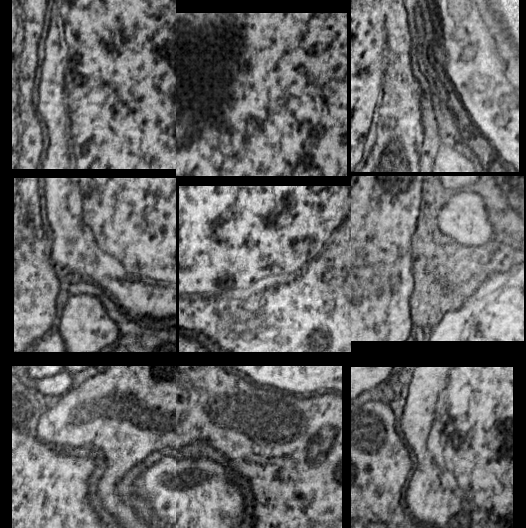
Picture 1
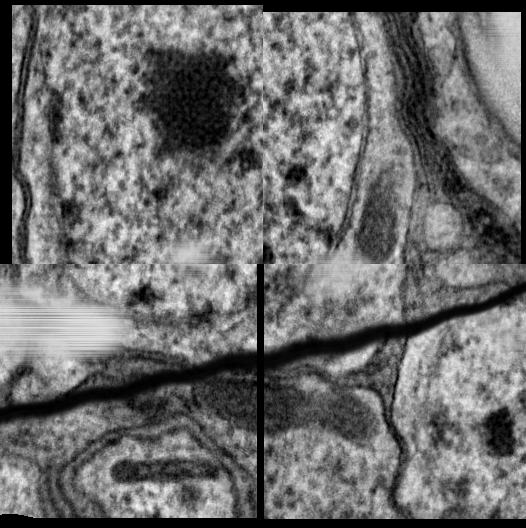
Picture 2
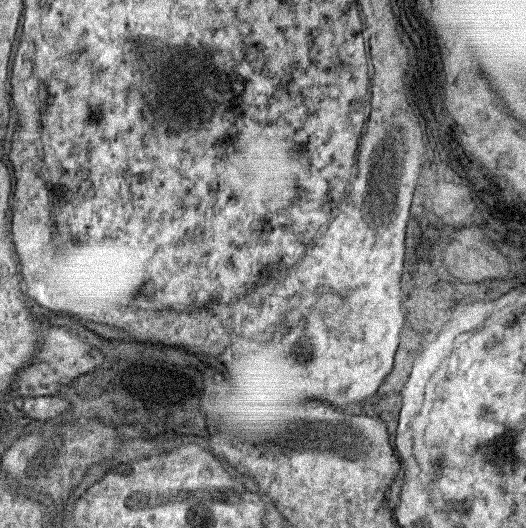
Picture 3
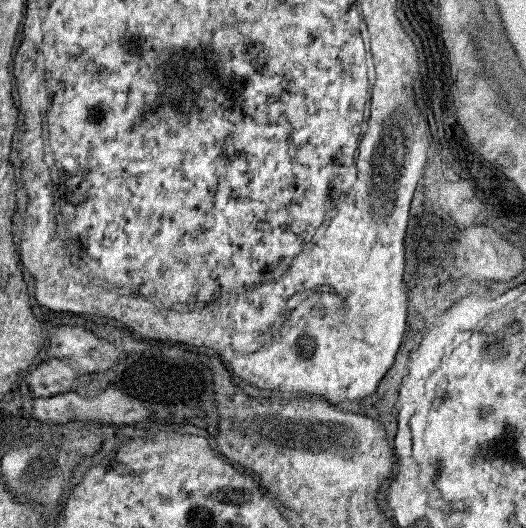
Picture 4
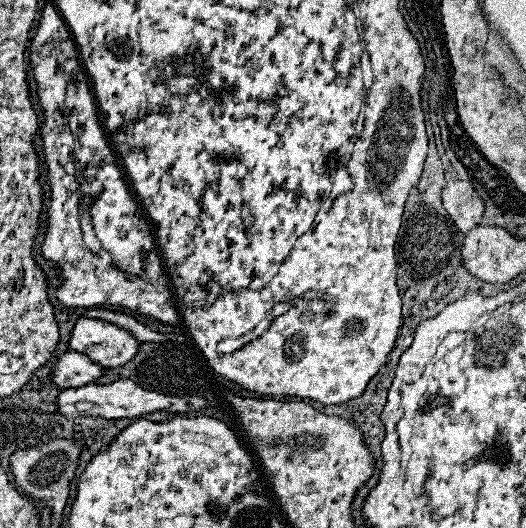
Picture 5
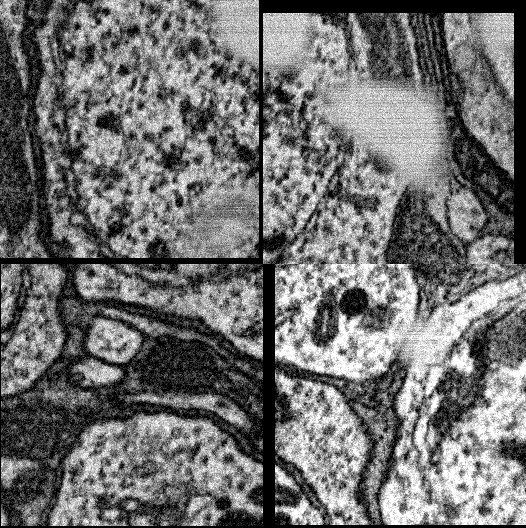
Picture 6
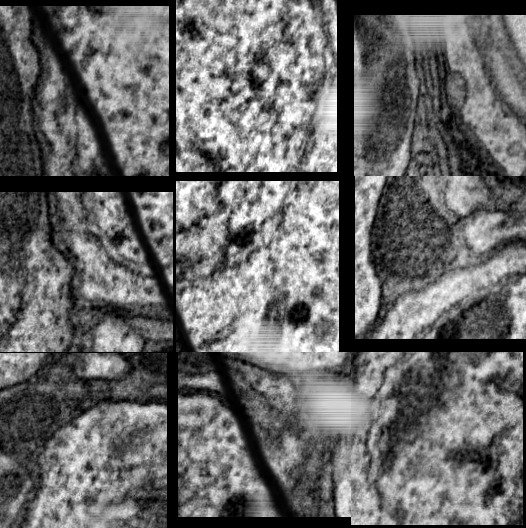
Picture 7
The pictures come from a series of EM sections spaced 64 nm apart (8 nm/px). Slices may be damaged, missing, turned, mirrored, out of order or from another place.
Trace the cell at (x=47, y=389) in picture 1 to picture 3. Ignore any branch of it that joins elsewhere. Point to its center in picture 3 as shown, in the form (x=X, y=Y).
(x=47, y=408)

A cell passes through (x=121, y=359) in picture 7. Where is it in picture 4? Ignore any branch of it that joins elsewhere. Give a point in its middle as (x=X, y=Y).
(x=54, y=378)

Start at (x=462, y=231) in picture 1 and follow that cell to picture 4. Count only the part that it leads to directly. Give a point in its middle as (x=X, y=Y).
(x=486, y=255)

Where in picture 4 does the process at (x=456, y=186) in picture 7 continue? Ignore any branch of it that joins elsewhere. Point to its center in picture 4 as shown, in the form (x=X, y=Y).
(x=459, y=199)

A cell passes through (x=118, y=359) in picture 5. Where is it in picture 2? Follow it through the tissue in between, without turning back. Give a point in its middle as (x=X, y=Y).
(x=61, y=364)

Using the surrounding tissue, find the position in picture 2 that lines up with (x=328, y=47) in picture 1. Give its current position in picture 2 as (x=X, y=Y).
(x=305, y=83)

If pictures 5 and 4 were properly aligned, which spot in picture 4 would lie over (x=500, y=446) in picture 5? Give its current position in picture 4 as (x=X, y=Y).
(x=507, y=442)

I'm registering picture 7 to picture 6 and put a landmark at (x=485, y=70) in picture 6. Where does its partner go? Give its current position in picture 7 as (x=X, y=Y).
(x=480, y=72)

